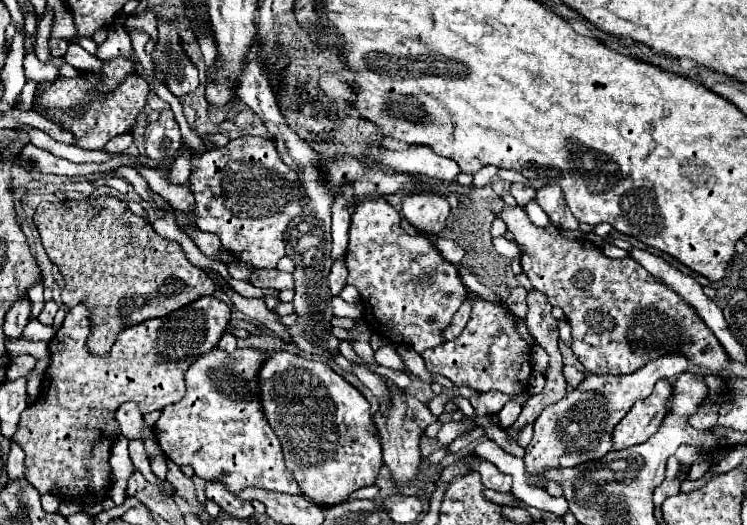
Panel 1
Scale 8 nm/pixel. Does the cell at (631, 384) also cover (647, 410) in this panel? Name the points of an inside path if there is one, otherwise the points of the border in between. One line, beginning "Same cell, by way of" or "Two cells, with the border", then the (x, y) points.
Two cells, with the border (613, 430), (635, 405), (635, 402), (643, 401), (647, 396), (650, 396), (655, 384), (660, 379), (668, 379)

